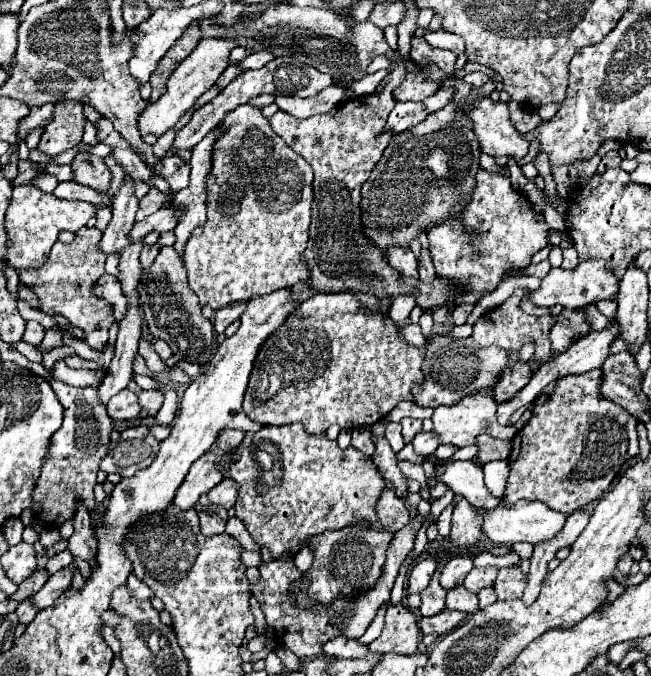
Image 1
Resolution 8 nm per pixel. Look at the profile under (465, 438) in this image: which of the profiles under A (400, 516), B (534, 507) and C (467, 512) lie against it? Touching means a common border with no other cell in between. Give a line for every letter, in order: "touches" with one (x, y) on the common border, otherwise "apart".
A: apart
B: apart
C: apart

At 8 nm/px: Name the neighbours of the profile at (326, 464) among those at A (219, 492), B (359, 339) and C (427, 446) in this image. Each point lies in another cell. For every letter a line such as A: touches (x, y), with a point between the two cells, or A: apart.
A: touches (235, 485)
B: touches (291, 424)
C: apart

